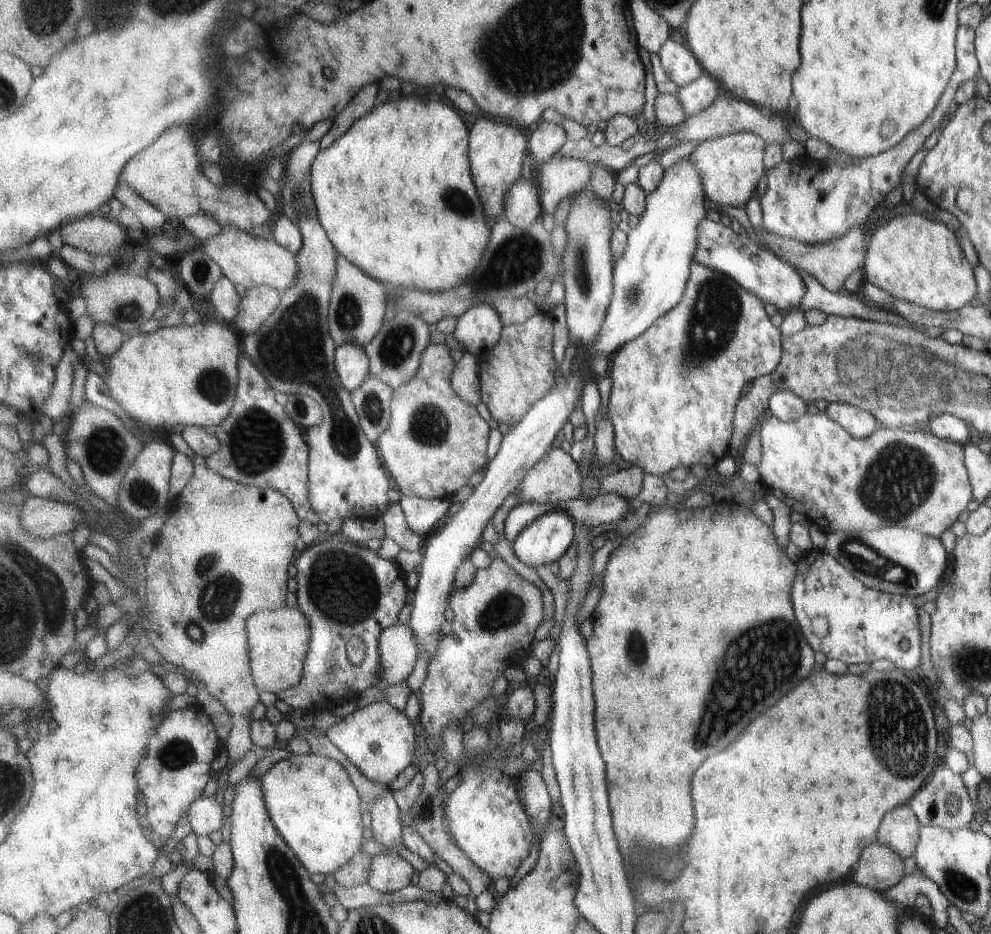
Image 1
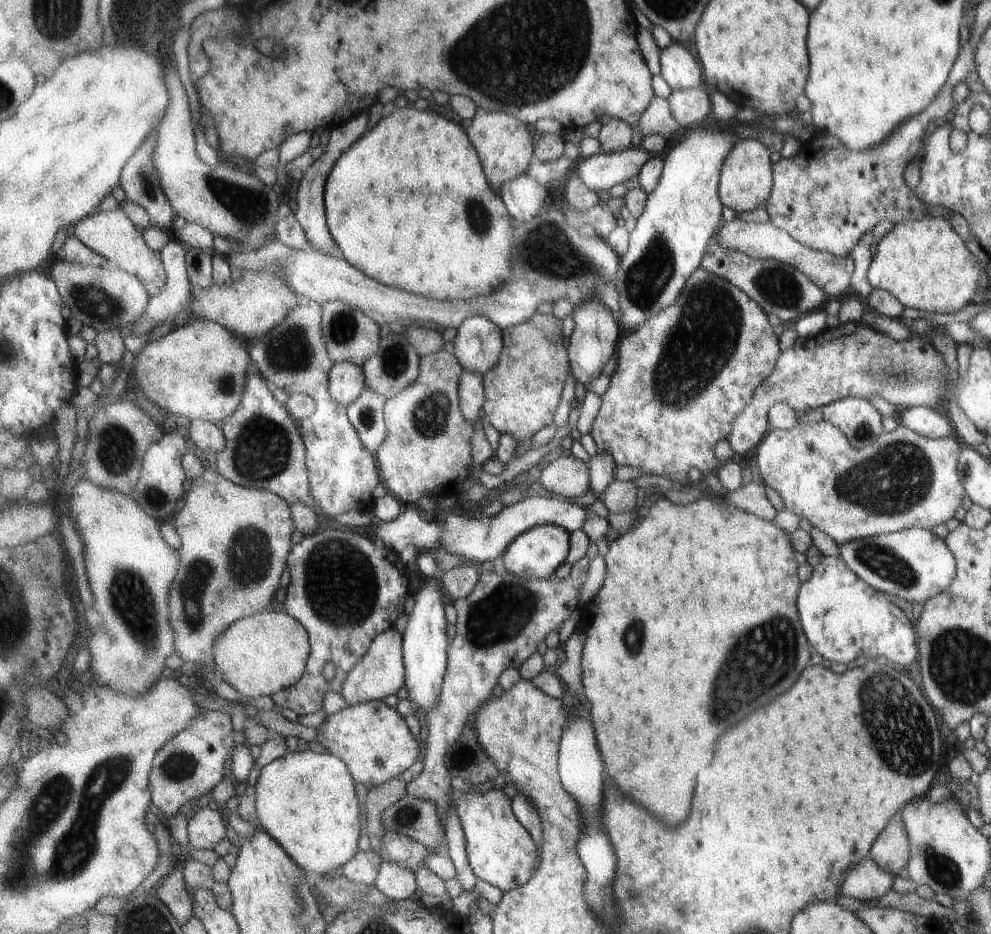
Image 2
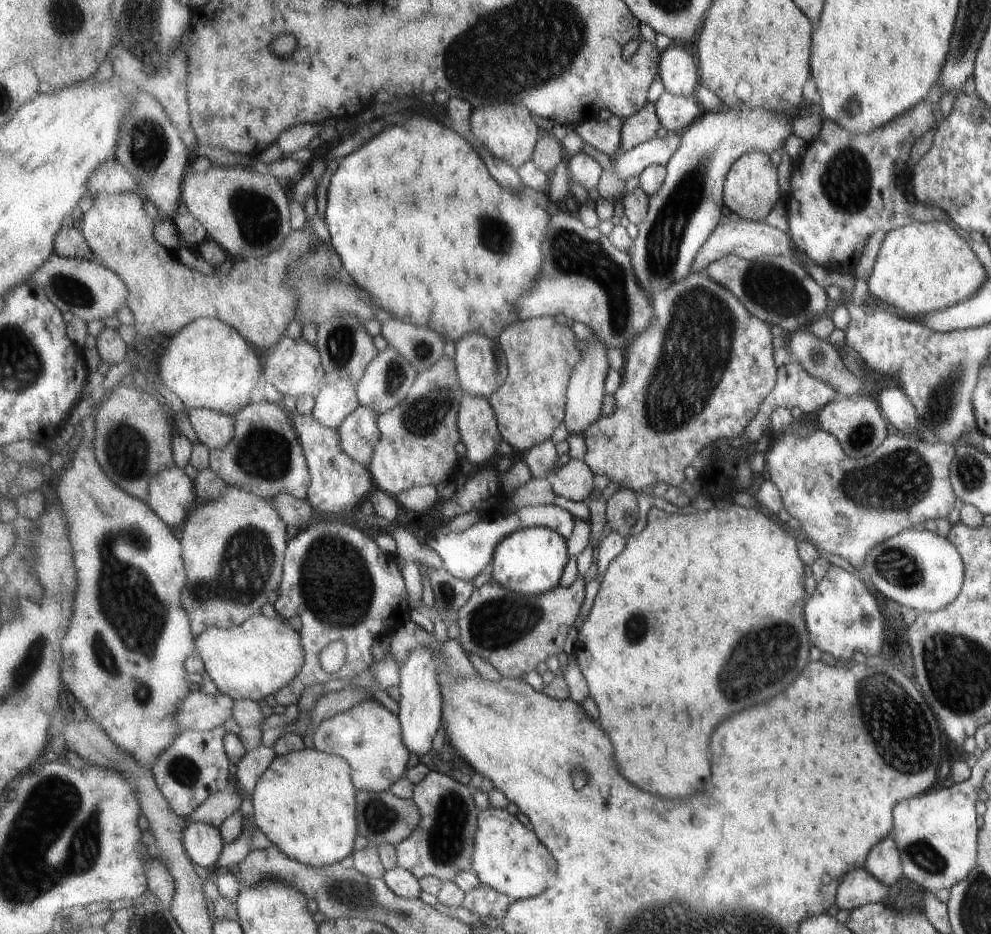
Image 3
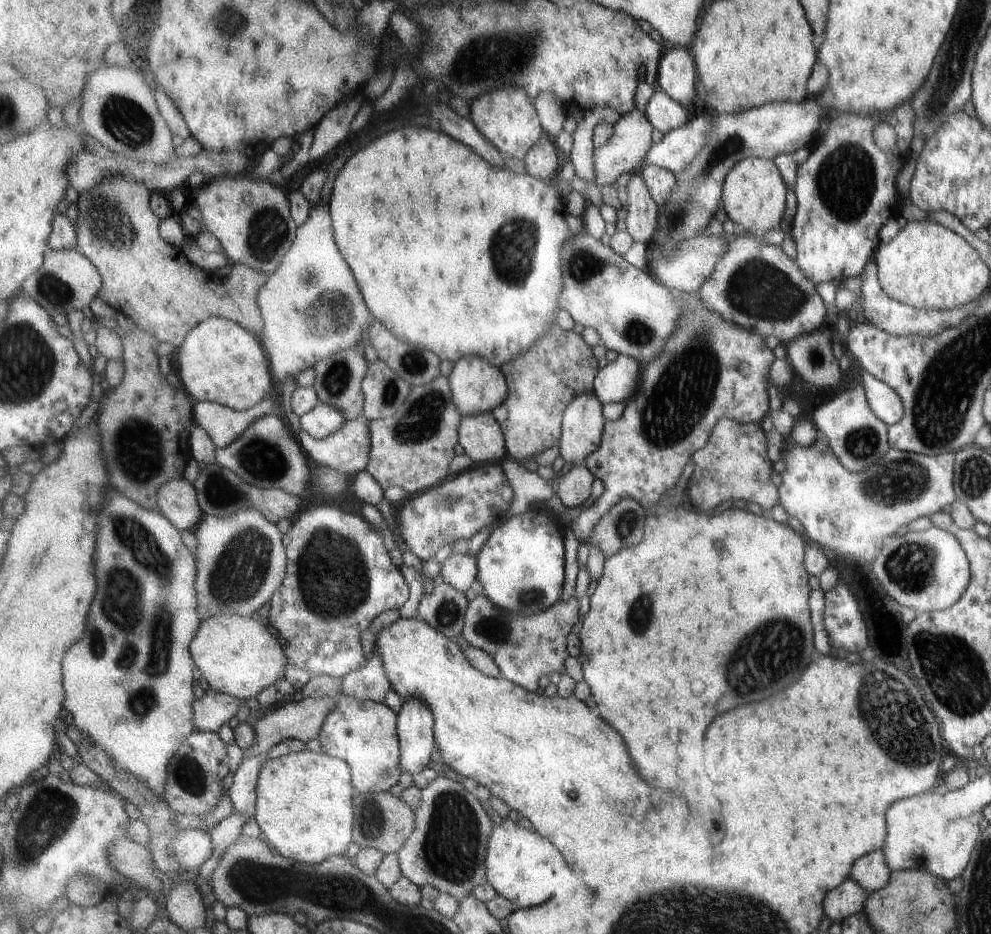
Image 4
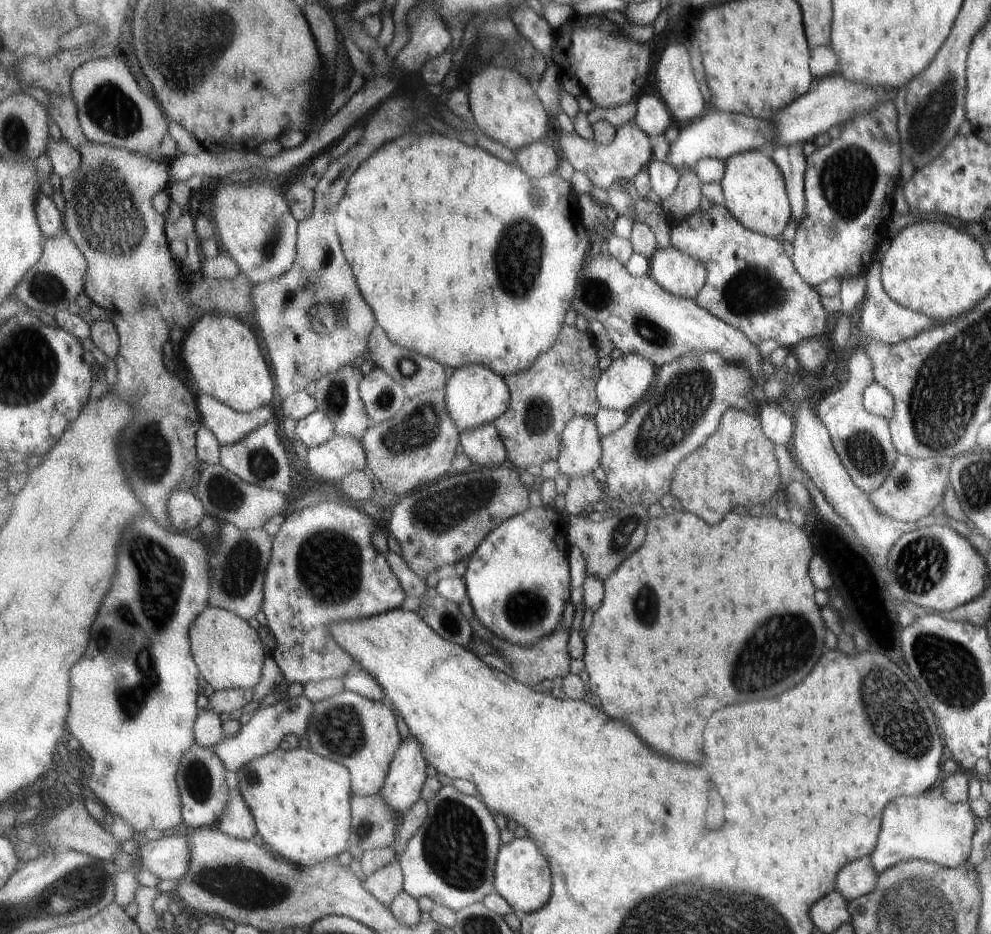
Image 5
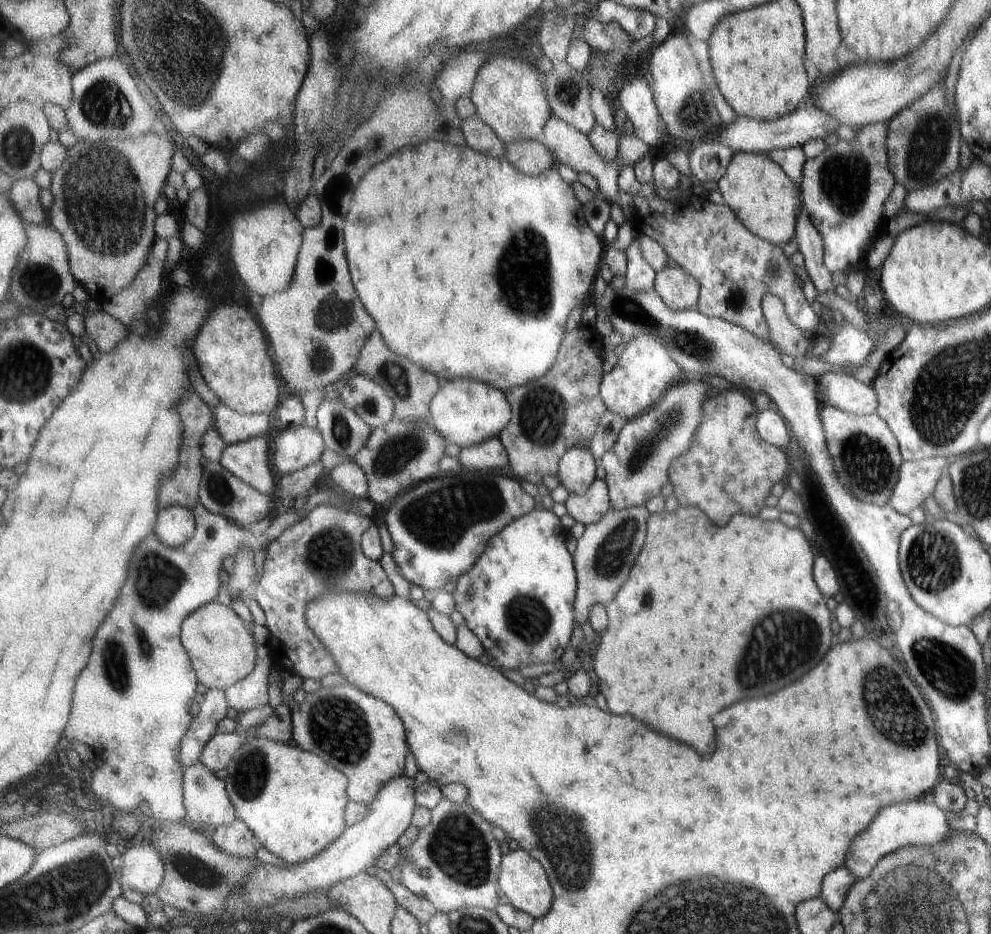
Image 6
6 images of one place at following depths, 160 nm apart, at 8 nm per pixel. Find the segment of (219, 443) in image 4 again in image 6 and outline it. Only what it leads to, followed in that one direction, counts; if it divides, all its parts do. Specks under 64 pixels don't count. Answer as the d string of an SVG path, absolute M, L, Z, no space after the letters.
M221 402L212 412L215 428L229 445L266 435L271 426L265 413L242 415Z

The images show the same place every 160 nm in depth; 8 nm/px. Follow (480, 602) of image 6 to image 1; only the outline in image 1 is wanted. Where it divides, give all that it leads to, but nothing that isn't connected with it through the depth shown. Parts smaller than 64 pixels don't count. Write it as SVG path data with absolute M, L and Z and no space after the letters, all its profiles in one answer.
M551 510L529 524L511 545L518 560L534 569L559 563L576 536L577 524L573 522L573 516L563 510Z

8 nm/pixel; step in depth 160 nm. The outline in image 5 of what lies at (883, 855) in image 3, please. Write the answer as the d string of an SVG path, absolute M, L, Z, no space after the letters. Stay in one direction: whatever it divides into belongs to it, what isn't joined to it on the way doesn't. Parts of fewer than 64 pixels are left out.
M868 858L854 860L837 871L833 892L839 893L844 901L853 900L874 887L876 876Z

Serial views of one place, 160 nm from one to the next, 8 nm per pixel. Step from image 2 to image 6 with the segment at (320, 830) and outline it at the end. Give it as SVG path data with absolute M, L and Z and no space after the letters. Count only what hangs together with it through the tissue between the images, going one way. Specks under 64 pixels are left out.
M256 735L232 758L224 778L227 794L241 819L256 834L259 844L289 865L313 858L337 842L346 831L346 809L350 801L347 776L315 754L303 752L294 743L275 742Z

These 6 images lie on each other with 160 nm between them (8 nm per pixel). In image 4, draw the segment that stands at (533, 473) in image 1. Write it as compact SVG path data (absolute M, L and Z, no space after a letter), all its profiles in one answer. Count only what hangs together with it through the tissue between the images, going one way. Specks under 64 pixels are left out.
M585 464L573 465L571 470L559 479L559 496L566 508L582 509L583 504L591 498L591 488L595 475Z

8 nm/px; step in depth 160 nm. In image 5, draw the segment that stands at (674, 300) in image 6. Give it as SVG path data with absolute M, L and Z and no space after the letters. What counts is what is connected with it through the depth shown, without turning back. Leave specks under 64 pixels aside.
M673 246L658 250L650 261L649 275L671 294L695 301L707 284L704 264Z

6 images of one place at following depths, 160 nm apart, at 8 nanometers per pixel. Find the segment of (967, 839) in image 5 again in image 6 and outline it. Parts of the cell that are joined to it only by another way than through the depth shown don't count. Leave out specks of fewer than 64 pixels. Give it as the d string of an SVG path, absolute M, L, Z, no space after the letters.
M921 799L906 801L889 805L879 810L861 832L855 834L850 842L850 850L847 849L844 854L844 866L853 879L859 880L869 876L870 870L875 863L889 851L897 850L906 846L935 846L944 841L953 829L950 828L949 816L943 814L933 803L925 804Z

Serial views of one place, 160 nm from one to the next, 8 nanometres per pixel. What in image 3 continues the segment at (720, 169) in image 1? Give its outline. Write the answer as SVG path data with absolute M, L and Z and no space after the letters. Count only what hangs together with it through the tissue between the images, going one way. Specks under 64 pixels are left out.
M751 151L744 154L729 171L724 186L724 202L732 214L750 221L765 221L769 216L769 210L775 204L777 190L779 190L775 178L775 166L771 166L769 157L768 154Z

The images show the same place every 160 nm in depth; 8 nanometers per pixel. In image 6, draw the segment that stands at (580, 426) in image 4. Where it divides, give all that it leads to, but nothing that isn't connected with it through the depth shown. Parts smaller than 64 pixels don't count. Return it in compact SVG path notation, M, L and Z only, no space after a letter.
M578 444L564 454L557 476L559 483L564 486L568 494L582 495L589 490L593 481L597 479L595 460L590 448L579 447Z

